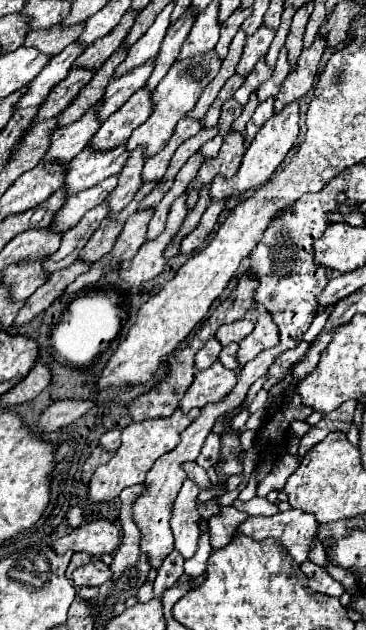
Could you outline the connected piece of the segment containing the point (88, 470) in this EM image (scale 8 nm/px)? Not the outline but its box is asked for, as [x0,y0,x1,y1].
[81,448,112,484]

